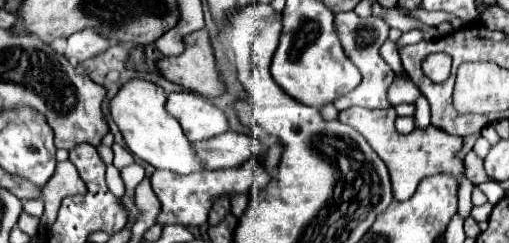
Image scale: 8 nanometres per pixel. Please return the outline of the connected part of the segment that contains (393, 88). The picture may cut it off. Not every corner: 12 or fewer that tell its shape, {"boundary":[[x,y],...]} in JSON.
{"boundary":[[394,81],[394,105],[416,103],[420,89],[412,81]]}

